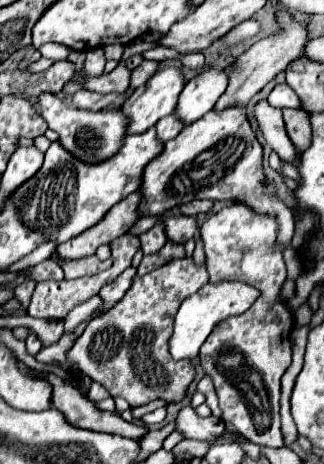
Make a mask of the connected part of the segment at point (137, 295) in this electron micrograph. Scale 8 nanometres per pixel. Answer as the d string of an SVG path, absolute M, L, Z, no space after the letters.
M193 258L173 260L145 276L137 276L131 290L109 312L87 324L81 338L77 338L75 344L67 350L67 362L69 364L73 362L91 380L103 384L113 398L123 398L131 406L143 406L155 398L163 398L165 402L181 400L195 372L189 360L179 360L179 362L171 360L171 354L167 350L167 340L169 334L173 332L173 314L177 312L177 306L183 302L183 298L195 294L207 282L209 274L205 266L195 266Z

